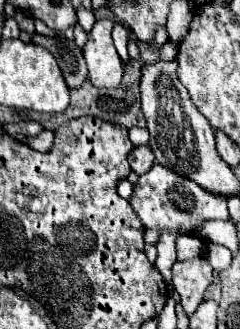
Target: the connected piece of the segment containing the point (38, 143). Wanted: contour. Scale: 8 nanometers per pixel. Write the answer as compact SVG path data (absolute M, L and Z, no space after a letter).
M49 130L42 131L35 137L28 137L24 139L24 143L30 146L32 149L42 153L47 153L51 149L54 141L54 133Z

